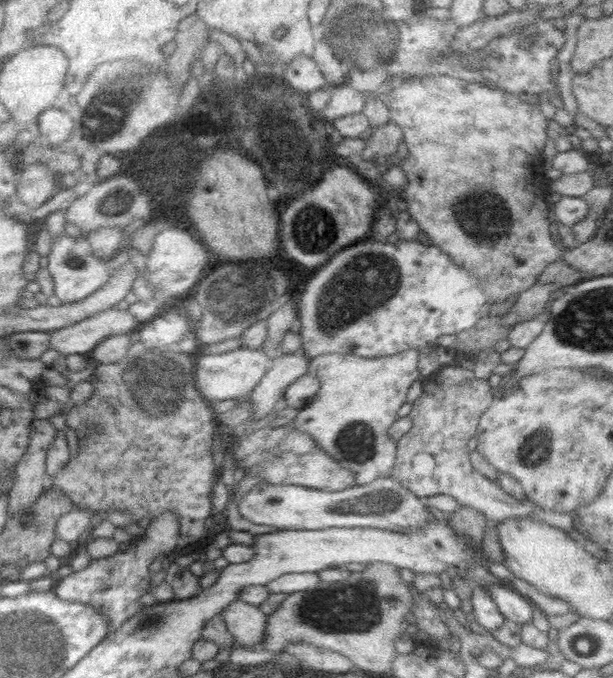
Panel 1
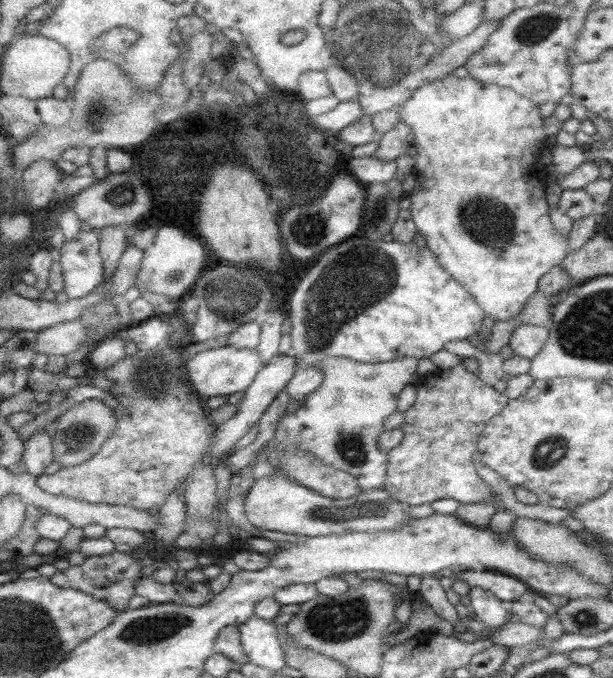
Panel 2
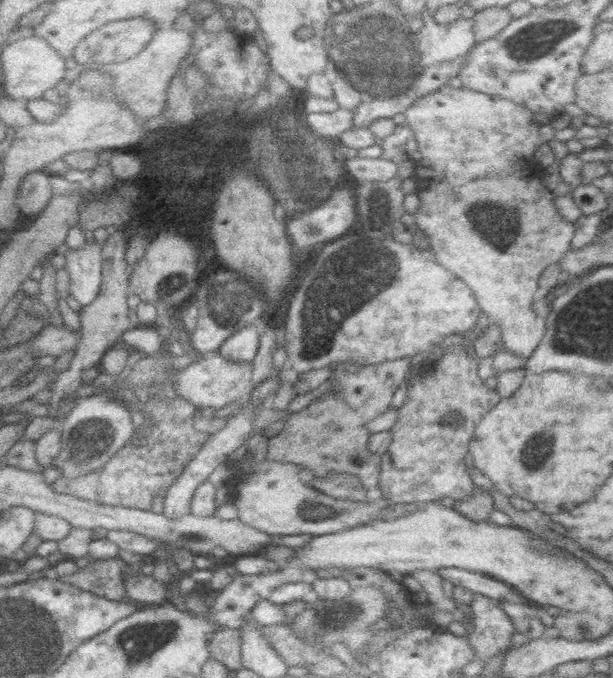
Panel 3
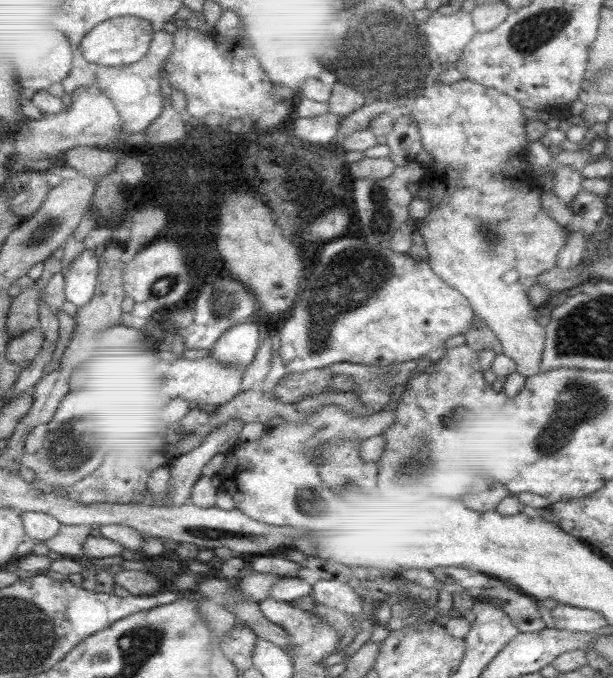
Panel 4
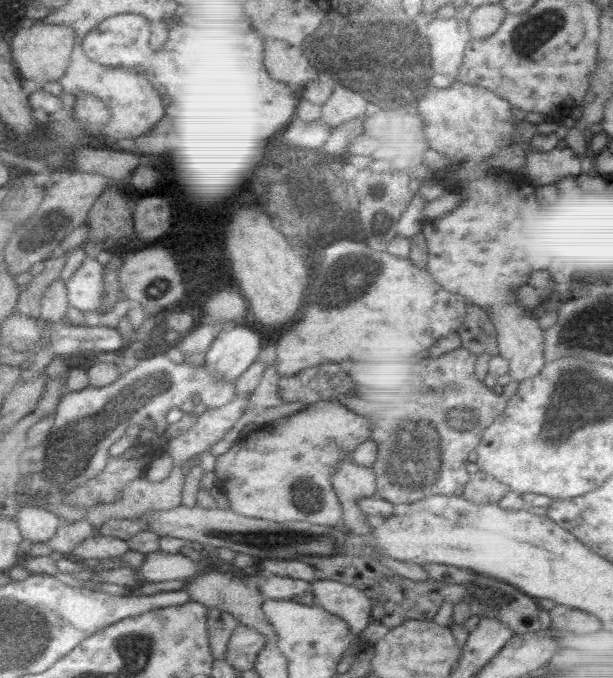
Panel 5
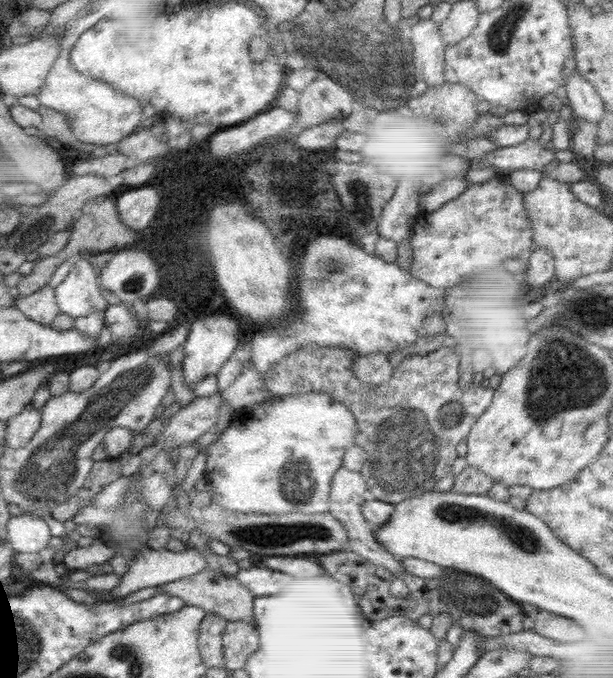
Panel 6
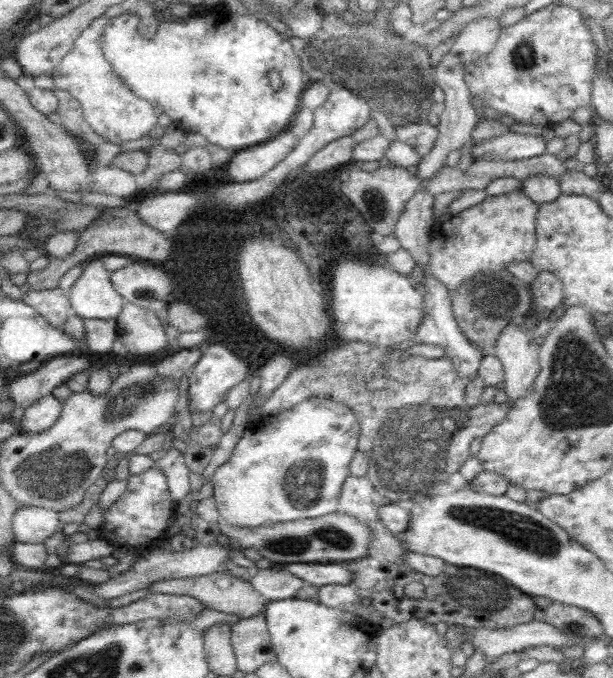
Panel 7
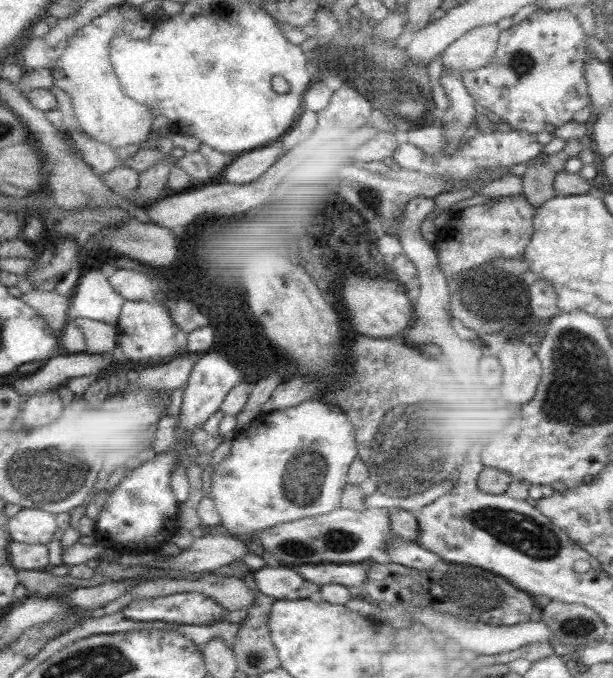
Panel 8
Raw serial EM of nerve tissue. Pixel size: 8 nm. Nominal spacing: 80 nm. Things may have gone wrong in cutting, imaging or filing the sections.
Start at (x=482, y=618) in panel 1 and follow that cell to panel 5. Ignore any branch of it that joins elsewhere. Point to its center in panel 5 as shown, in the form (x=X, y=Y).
(x=489, y=637)

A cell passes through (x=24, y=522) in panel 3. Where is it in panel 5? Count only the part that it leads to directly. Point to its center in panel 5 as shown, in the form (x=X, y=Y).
(x=0, y=556)

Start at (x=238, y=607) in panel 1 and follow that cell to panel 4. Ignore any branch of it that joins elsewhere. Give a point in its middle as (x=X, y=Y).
(x=273, y=663)

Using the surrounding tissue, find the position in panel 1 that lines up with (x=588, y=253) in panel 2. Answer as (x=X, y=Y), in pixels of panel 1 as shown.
(x=586, y=256)

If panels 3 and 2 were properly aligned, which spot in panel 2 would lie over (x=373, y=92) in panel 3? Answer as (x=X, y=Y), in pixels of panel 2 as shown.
(x=374, y=87)

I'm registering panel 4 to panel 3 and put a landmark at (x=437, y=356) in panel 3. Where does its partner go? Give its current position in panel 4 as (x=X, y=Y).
(x=440, y=360)

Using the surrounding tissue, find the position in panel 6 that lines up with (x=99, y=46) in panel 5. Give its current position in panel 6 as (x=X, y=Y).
(x=77, y=61)

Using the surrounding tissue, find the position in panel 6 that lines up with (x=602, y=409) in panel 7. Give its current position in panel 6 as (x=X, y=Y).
(x=584, y=391)

